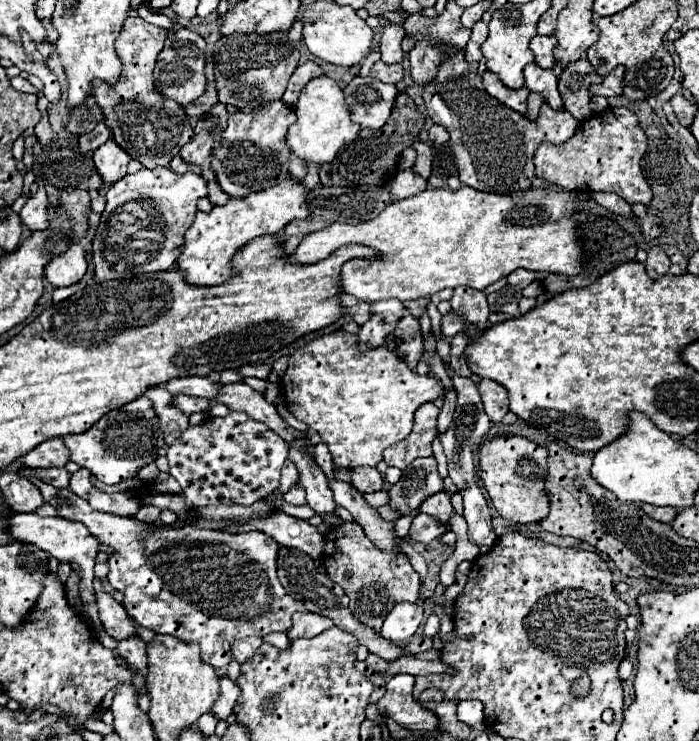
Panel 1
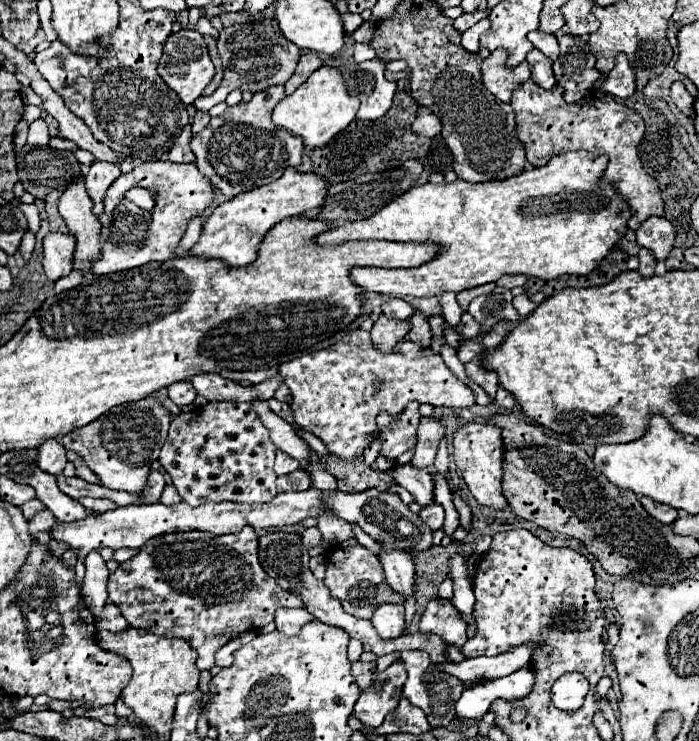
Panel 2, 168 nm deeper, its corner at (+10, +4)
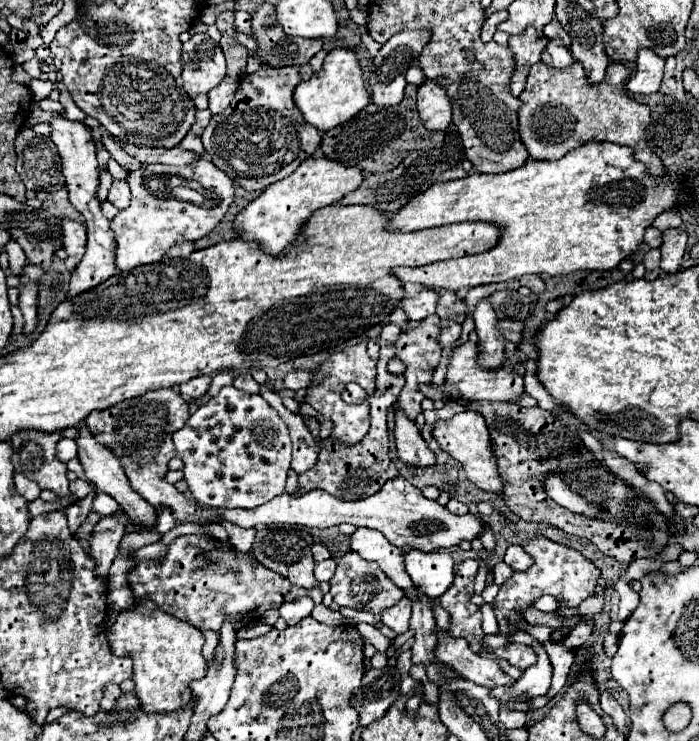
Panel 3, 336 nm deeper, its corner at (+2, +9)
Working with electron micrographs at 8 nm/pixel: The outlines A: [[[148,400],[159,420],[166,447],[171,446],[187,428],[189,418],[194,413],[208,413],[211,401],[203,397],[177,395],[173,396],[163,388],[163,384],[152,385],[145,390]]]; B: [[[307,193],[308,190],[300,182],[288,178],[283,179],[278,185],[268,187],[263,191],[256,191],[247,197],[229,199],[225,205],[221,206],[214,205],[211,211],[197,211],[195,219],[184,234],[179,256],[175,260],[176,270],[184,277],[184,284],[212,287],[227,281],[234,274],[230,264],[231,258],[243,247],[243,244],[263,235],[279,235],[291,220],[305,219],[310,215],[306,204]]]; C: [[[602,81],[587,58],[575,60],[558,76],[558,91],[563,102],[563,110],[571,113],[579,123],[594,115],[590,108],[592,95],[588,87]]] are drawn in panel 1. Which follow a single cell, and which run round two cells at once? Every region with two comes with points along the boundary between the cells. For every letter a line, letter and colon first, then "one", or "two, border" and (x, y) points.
A: two, border (174, 396), (171, 402), (187, 418)
B: one
C: one

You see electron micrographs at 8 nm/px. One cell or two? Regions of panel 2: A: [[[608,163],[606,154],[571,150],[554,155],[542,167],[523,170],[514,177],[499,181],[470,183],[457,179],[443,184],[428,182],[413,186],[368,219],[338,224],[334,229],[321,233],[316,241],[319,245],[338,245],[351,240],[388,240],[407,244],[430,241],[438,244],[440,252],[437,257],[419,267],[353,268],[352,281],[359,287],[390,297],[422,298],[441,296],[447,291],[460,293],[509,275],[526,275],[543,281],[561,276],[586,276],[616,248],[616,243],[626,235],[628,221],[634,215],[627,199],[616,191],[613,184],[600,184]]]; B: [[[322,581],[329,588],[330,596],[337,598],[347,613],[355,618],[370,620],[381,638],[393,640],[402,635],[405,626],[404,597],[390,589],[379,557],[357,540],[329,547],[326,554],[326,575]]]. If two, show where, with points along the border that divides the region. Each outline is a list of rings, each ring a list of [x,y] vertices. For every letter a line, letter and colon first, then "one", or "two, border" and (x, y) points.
A: one
B: two, border (402, 604), (383, 603), (372, 613), (370, 620)

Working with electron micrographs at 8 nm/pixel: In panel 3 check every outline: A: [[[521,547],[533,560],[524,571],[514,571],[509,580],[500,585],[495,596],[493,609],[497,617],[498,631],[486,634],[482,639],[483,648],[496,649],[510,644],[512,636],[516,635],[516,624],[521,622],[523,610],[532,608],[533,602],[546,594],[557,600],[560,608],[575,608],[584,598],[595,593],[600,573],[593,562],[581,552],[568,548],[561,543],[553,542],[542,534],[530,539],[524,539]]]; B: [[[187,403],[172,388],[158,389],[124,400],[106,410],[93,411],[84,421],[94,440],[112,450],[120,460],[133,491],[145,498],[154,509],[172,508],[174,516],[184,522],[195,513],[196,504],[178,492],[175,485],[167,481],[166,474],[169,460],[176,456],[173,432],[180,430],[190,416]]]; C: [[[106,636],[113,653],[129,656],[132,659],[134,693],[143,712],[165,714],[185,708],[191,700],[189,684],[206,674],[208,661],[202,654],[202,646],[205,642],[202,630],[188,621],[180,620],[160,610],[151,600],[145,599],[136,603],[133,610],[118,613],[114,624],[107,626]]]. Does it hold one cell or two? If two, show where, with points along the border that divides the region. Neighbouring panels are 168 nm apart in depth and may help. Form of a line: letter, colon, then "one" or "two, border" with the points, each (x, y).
A: one
B: one
C: one

